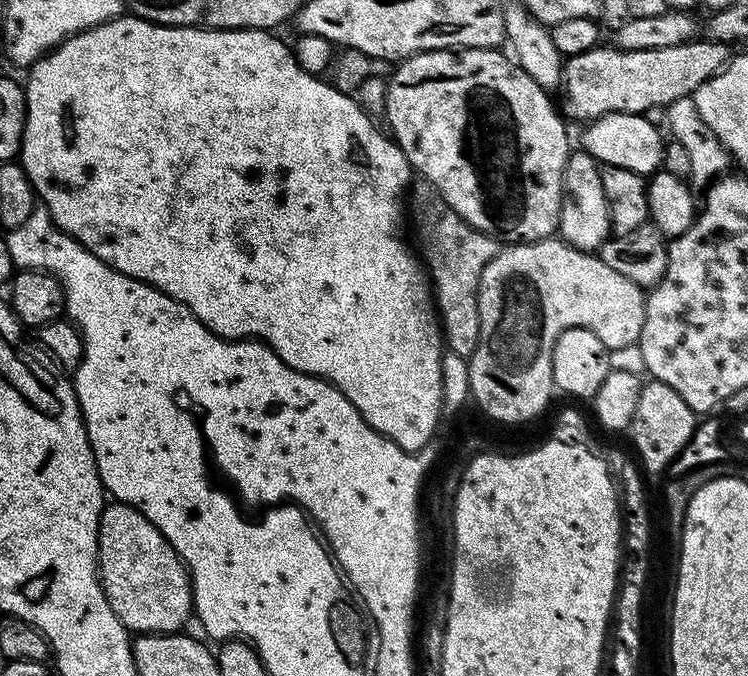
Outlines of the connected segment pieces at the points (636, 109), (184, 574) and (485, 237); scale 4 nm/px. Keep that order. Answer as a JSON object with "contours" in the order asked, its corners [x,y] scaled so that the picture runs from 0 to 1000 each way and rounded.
{"contours":[[[[926,56],[917,65],[890,68],[885,74],[807,70],[798,68],[758,84],[753,96],[751,166],[761,179],[790,180],[817,166],[866,169],[870,160],[886,161],[904,146],[924,142],[939,121],[957,111],[976,87],[975,67],[940,56]]],[[[159,743],[140,744],[134,756],[134,777],[128,797],[131,818],[131,851],[134,864],[139,868],[142,885],[158,908],[166,928],[176,938],[235,938],[258,910],[257,858],[251,854],[251,839],[241,830],[241,822],[222,802],[222,796],[184,754]]],[[[556,263],[548,272],[548,290],[551,284],[551,325],[561,342],[561,355],[568,361],[566,383],[570,386],[571,401],[575,404],[575,420],[580,428],[580,450],[586,457],[586,473],[591,481],[591,503],[610,527],[624,530],[634,524],[639,512],[639,494],[642,493],[642,454],[638,435],[642,432],[642,407],[654,388],[662,382],[666,361],[659,351],[650,343],[642,343],[631,337],[602,303],[591,293],[591,287],[574,266]]]]}

